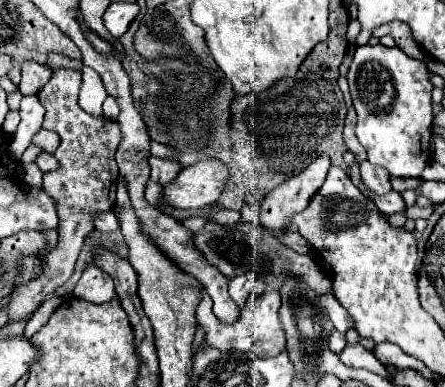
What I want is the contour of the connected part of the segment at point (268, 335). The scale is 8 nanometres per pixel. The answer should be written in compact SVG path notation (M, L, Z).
M202 289L200 290L200 302L198 302L198 308L196 308L196 318L198 318L200 324L204 324L204 328L206 328L206 342L212 348L251 352L256 357L265 357L268 354L264 352L271 354L274 354L274 352L280 353L284 350L284 344L286 344L284 330L282 330L280 320L278 320L278 308L280 308L280 294L276 290L274 292L264 292L264 294L254 294L252 292L248 296L246 306L240 310L240 318L236 320L236 324L226 326L226 324L220 324L216 320L216 316L212 314L212 300L206 290Z

